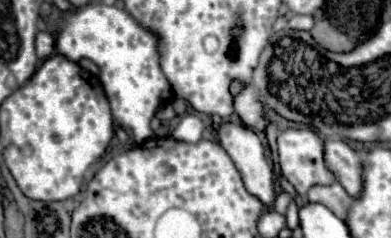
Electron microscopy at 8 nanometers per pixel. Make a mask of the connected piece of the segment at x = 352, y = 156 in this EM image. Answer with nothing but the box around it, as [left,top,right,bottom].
[326,139,364,197]

